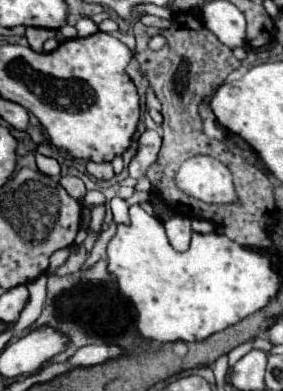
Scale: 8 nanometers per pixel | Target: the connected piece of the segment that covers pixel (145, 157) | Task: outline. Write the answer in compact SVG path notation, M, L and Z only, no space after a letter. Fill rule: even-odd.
M144 131L138 139L138 151L128 163L128 169L138 169L138 177L142 177L146 169L156 161L160 145L162 145L162 137L158 131Z

